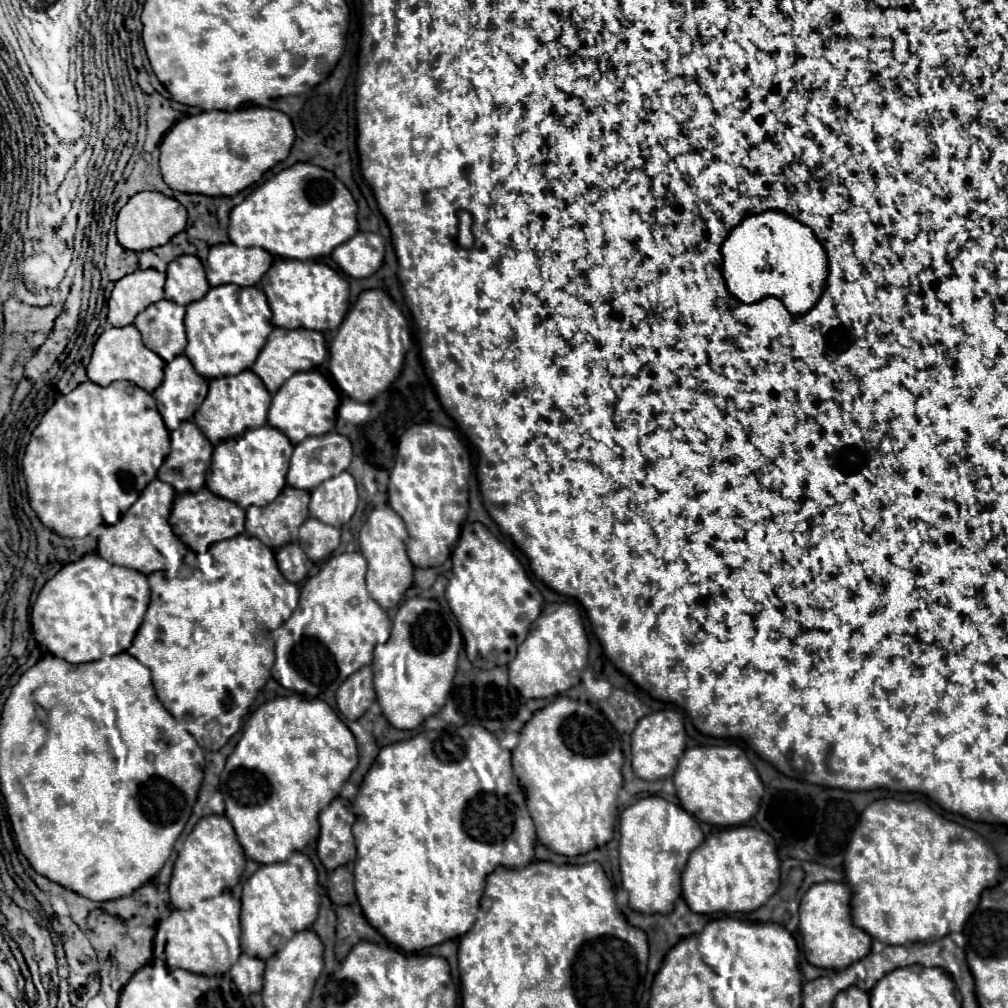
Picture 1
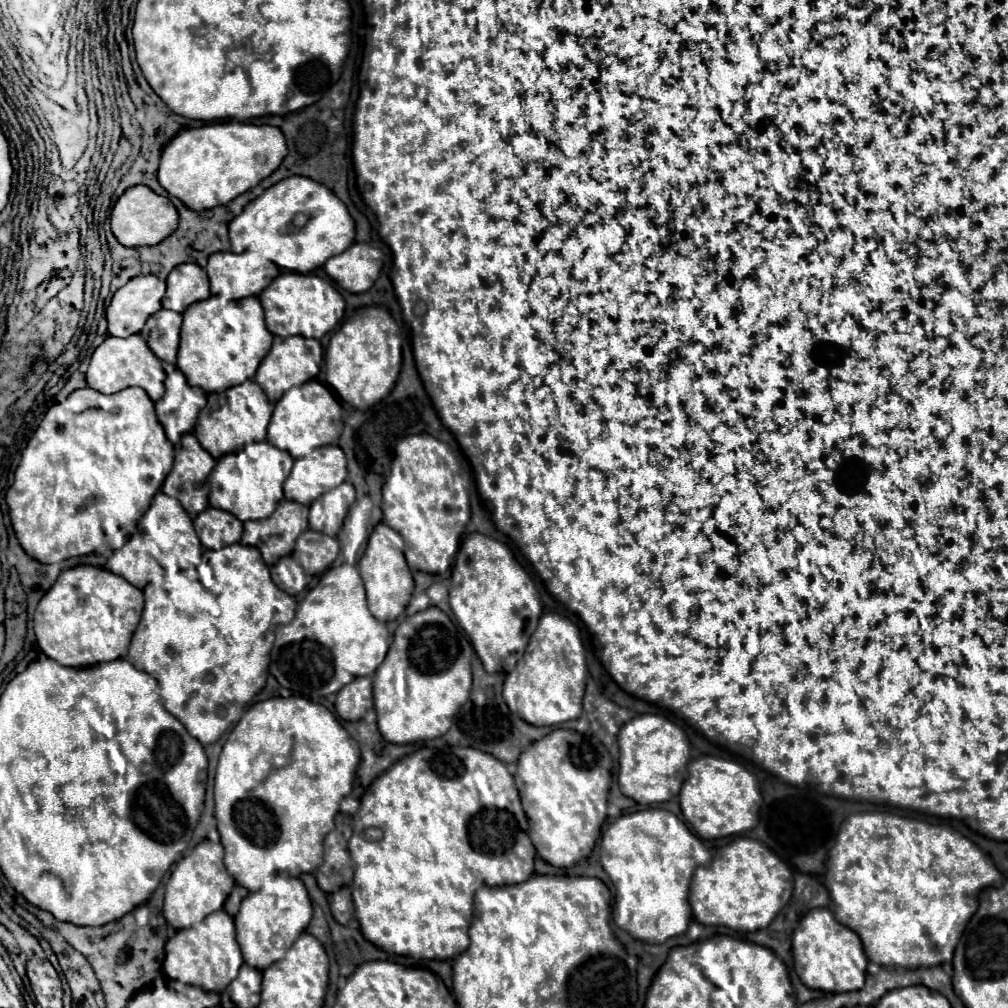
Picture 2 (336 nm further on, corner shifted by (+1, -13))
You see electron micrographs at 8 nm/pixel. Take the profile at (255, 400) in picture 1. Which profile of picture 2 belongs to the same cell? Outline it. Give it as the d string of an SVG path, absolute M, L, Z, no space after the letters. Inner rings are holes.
M247 380L239 386L227 388L221 394L209 394L207 406L201 410L193 434L213 458L221 458L229 452L239 452L249 442L265 440L271 414L273 414L273 402L269 402L269 398L265 396L265 392L257 382Z

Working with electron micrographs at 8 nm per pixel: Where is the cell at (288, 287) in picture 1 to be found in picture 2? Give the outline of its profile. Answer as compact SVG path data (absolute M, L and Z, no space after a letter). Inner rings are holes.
M281 272L265 292L259 294L261 306L265 310L265 322L271 334L275 336L305 336L305 338L323 338L327 332L335 330L345 314L343 296L323 278L299 274L299 272Z

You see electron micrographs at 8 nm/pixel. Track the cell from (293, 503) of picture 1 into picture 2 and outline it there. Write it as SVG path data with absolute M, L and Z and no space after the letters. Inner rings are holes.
M281 500L277 510L269 518L243 523L244 530L241 536L241 544L259 548L265 564L271 566L281 556L287 556L287 554L293 552L299 534L307 530L307 516L309 516L309 506L297 504L297 502L291 502L291 500Z

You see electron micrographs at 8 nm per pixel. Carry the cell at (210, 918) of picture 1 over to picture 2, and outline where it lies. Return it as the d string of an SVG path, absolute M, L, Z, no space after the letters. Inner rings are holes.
M217 910L209 914L199 926L179 930L165 946L165 974L173 980L179 980L189 986L205 988L211 992L223 992L243 964L241 950L235 940L234 918L225 910Z

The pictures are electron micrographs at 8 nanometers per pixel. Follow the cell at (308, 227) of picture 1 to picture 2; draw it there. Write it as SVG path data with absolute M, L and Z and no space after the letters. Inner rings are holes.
M291 176L267 188L231 220L229 240L231 250L237 254L253 250L273 260L279 268L307 274L353 244L355 222L347 206L329 188L311 178Z

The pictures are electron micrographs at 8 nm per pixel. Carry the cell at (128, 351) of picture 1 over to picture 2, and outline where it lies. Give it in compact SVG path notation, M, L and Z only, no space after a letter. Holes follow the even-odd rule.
M133 334L129 338L107 336L93 352L93 358L87 370L87 384L89 388L101 394L115 394L127 386L139 386L149 394L153 402L157 402L165 394L165 386L163 386L165 370L161 366L163 366L161 360L157 360L157 356L149 352L149 346L139 334Z

